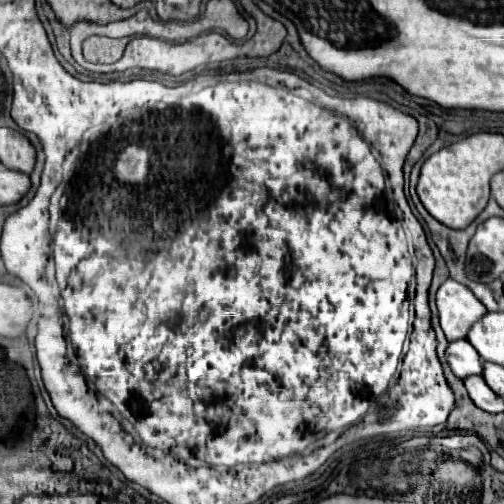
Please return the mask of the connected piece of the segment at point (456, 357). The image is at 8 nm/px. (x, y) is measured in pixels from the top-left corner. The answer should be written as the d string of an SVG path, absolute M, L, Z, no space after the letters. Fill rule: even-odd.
M468 340L452 342L446 354L448 354L448 364L458 378L464 380L468 376L482 376L484 368L480 364L480 354L470 346Z

